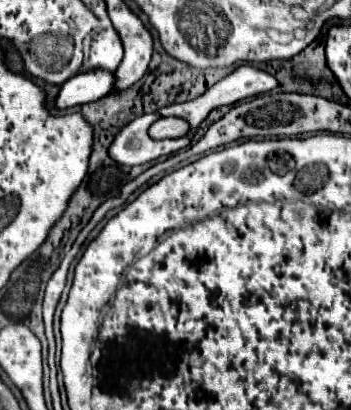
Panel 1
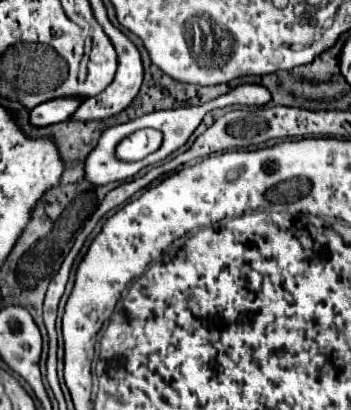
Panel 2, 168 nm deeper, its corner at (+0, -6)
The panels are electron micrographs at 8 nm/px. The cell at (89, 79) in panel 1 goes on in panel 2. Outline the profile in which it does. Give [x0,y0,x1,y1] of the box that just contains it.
[31,96,85,126]

